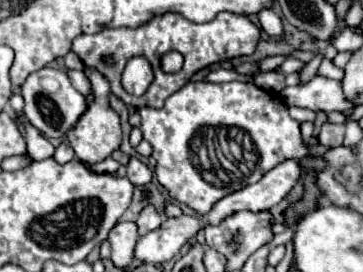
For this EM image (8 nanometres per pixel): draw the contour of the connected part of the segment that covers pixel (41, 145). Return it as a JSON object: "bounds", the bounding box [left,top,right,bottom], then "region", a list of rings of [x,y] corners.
{"bounds":[27,125,55,161],"region":[[[27,125],[27,155],[33,161],[43,161],[53,157],[55,147],[49,143],[47,137],[43,137],[33,125]]]}

